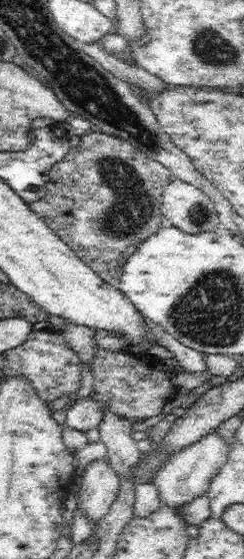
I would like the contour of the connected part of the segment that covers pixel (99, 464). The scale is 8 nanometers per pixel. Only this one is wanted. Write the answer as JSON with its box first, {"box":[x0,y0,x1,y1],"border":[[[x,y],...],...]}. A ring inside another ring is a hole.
{"box":[77,457,120,527],"border":[[[106,457],[86,465],[80,477],[82,480],[77,487],[78,500],[85,516],[95,527],[118,496],[120,480],[116,471],[106,461]]]}

